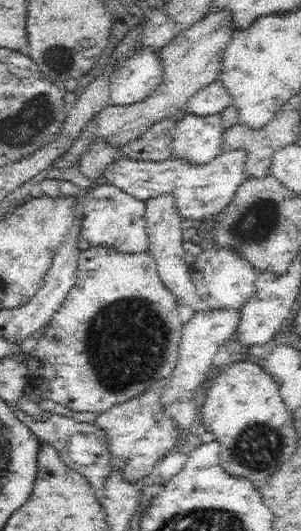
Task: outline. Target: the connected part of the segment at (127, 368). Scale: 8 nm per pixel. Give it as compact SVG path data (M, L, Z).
M108 243L93 245L85 251L80 250L79 255L77 255L73 283L74 285L65 295L63 303L59 305L59 309L53 311L48 324L33 339L29 347L34 359L27 361L30 369L28 381L30 385L36 386L42 391L42 399L55 401L55 403L60 403L73 411L91 411L100 414L113 409L115 405L122 404L141 395L147 388L156 385L158 382L167 381L178 364L179 344L185 321L179 318L178 295L163 283L162 277L158 272L156 259L145 250L130 251L130 249L127 249L125 251L124 249L117 249Z

